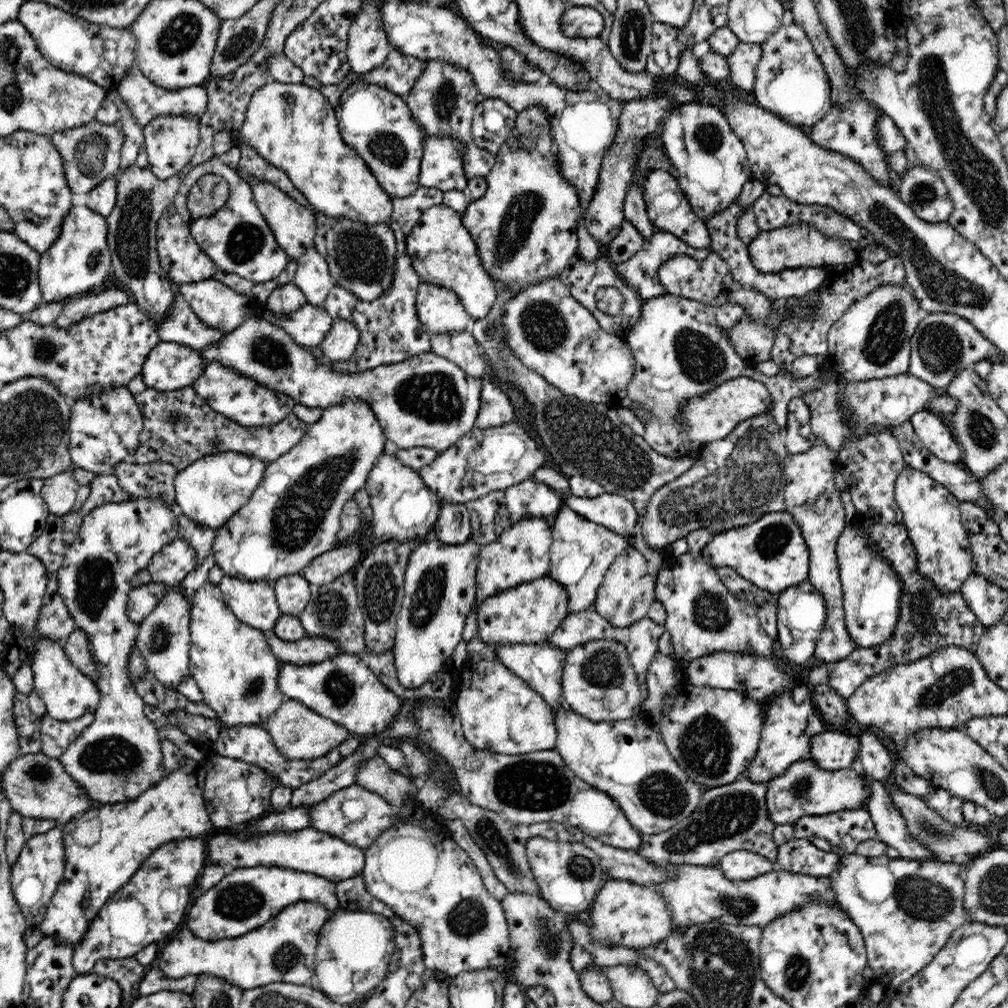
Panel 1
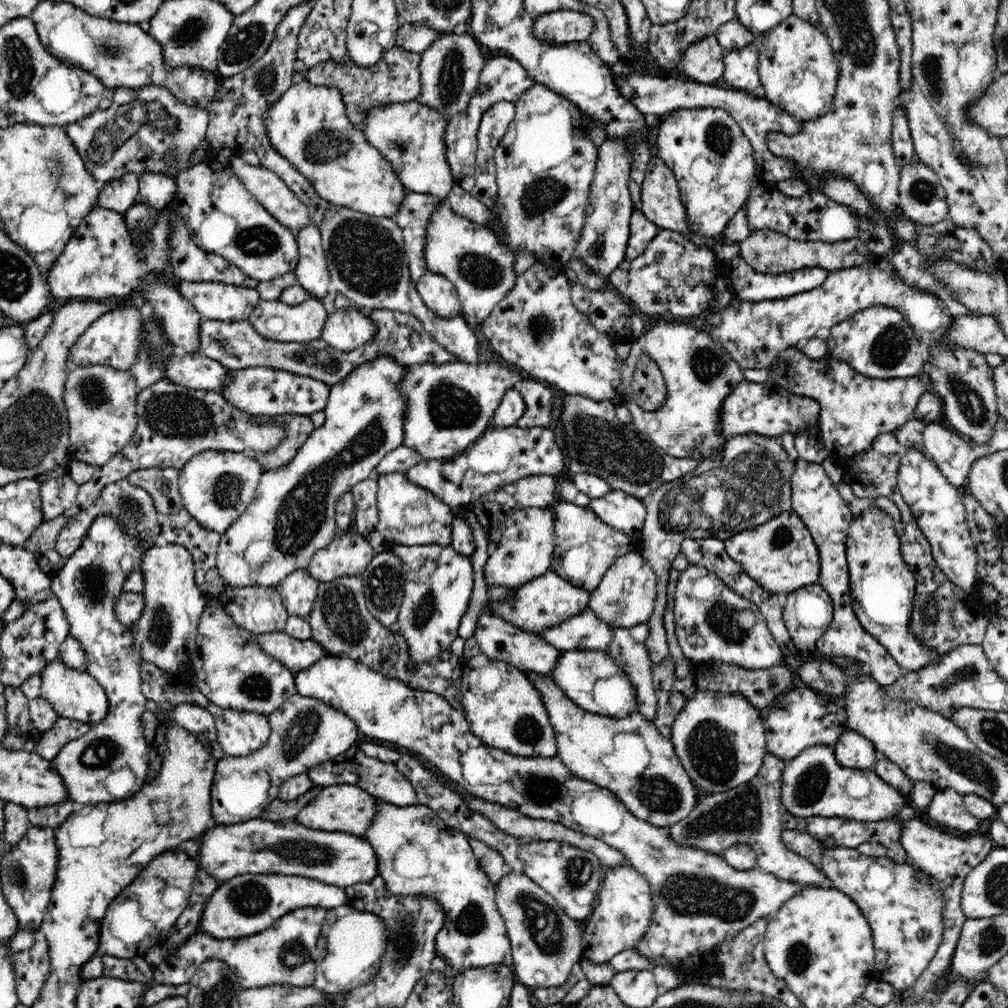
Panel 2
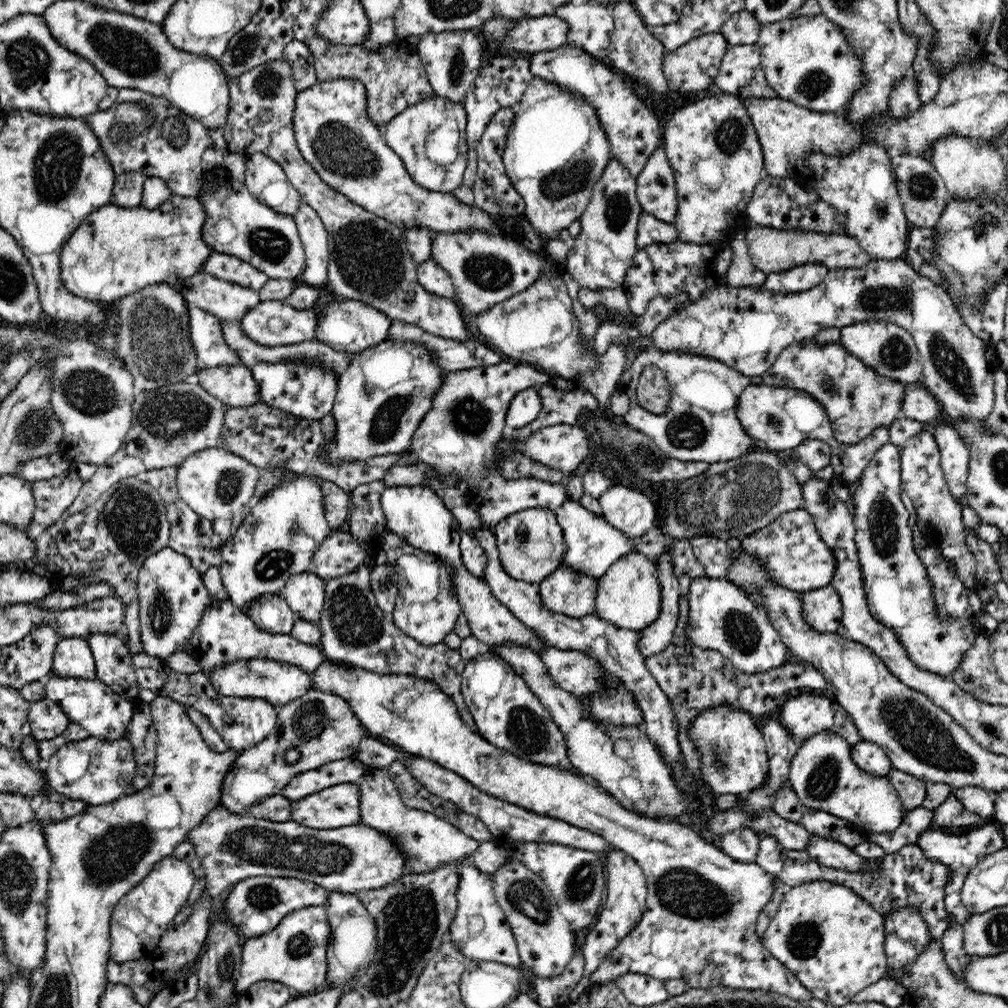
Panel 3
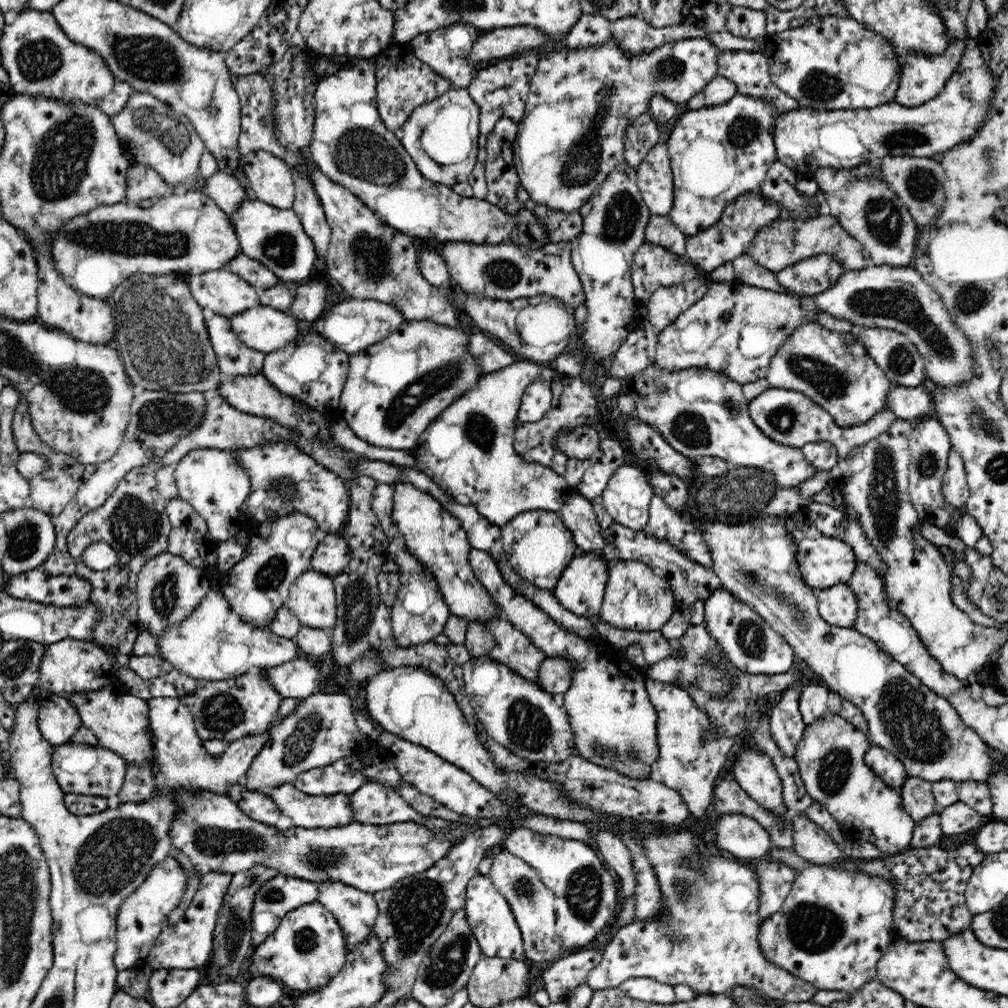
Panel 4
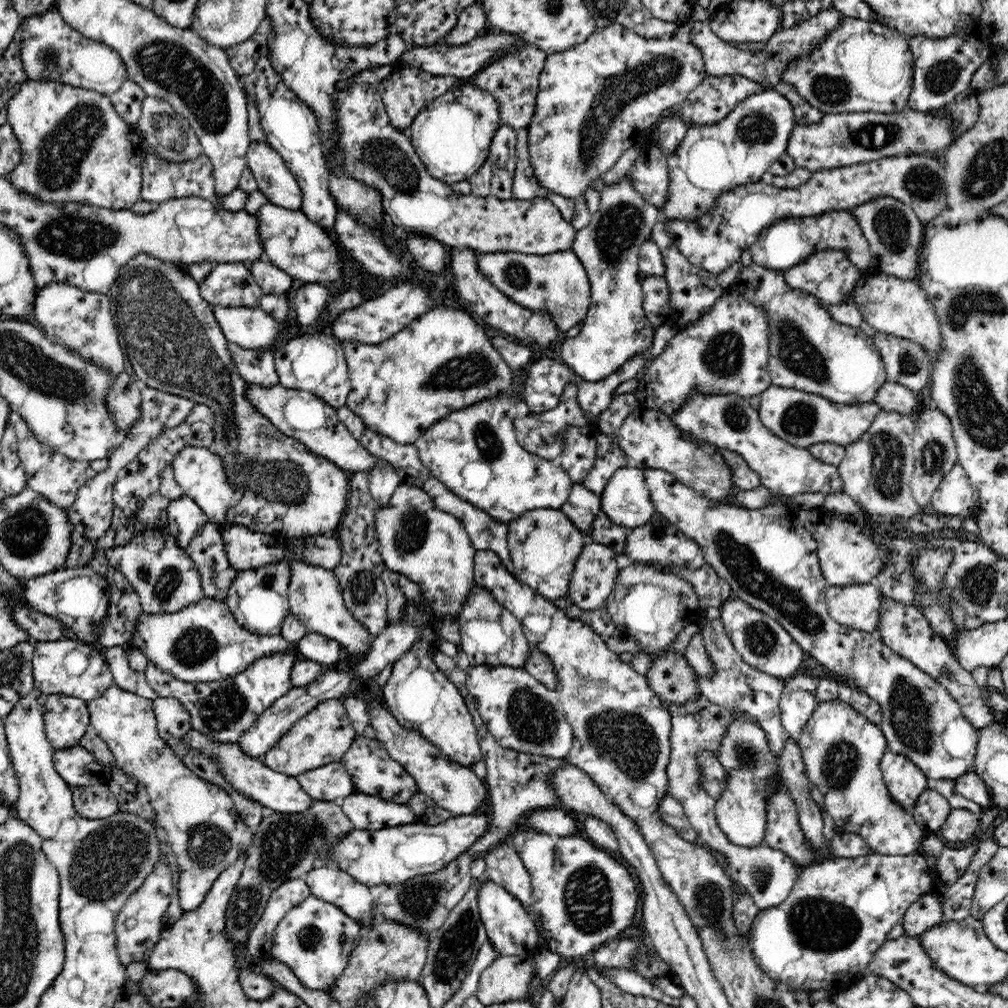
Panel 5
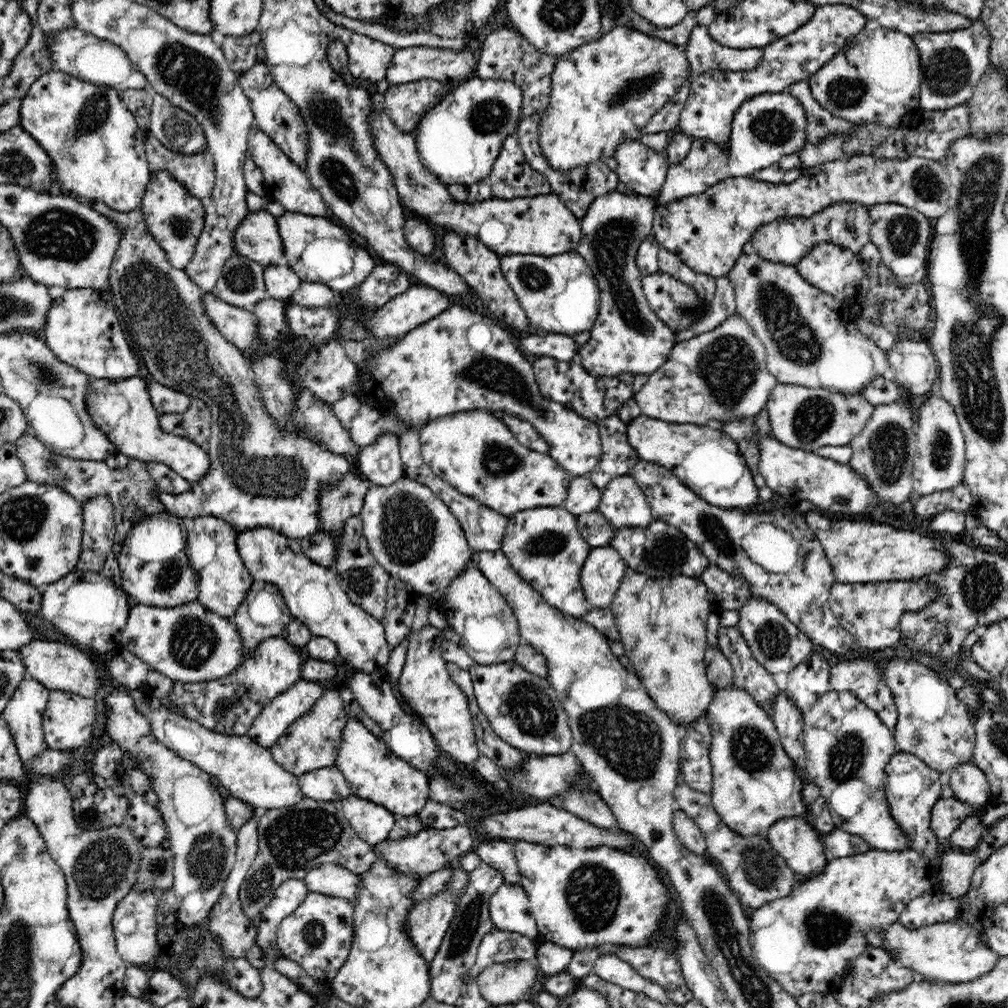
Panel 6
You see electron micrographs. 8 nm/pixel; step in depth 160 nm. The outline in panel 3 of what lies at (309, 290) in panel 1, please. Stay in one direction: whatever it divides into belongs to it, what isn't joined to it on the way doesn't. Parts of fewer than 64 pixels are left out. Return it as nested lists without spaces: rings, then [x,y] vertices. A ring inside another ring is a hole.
[[[304,202],[300,205],[294,219],[305,252],[302,280],[306,285],[320,287],[327,282],[330,256],[328,232],[316,211]]]

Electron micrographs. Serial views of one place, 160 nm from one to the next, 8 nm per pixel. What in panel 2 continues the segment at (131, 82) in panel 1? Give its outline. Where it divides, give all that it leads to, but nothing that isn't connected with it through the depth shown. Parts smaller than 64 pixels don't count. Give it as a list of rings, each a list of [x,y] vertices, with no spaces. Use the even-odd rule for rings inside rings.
[[[144,84],[140,88],[130,88],[129,86],[115,89],[113,105],[104,111],[98,111],[91,117],[86,117],[80,122],[68,124],[65,127],[68,138],[73,141],[76,151],[81,160],[85,163],[87,174],[94,178],[94,185],[99,189],[106,186],[106,183],[120,179],[124,174],[134,171],[152,171],[162,173],[166,171],[163,164],[163,157],[171,150],[171,154],[178,154],[180,170],[184,169],[191,158],[191,153],[201,144],[206,137],[209,126],[208,108],[198,105],[188,105],[182,103],[180,99],[174,97],[165,86],[159,84]]]

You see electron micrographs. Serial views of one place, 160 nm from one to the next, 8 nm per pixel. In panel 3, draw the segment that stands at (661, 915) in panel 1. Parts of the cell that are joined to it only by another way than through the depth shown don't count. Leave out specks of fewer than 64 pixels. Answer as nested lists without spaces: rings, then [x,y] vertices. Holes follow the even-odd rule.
[[[620,850],[608,851],[605,873],[604,900],[593,923],[589,926],[580,950],[584,957],[584,972],[578,984],[572,988],[568,1002],[574,1002],[592,982],[590,975],[601,965],[606,955],[618,946],[618,943],[634,930],[640,922],[647,899],[647,880],[643,870],[630,856]]]

